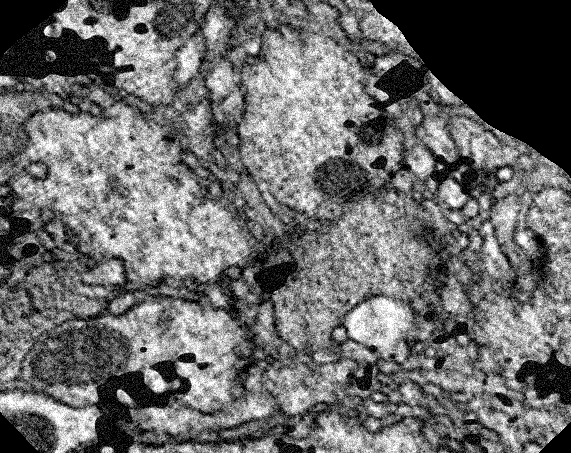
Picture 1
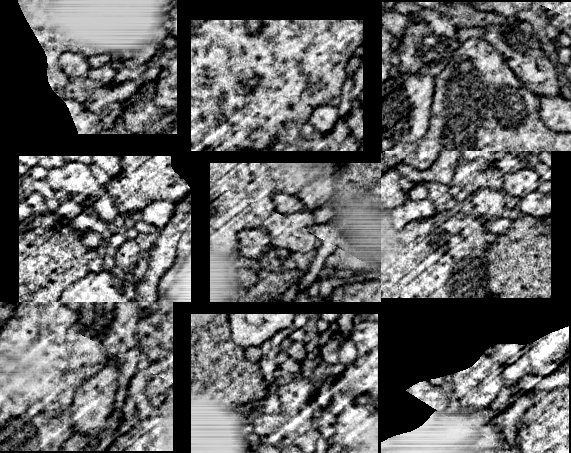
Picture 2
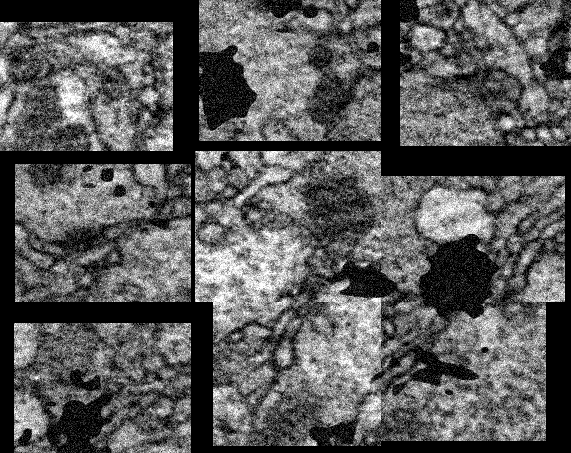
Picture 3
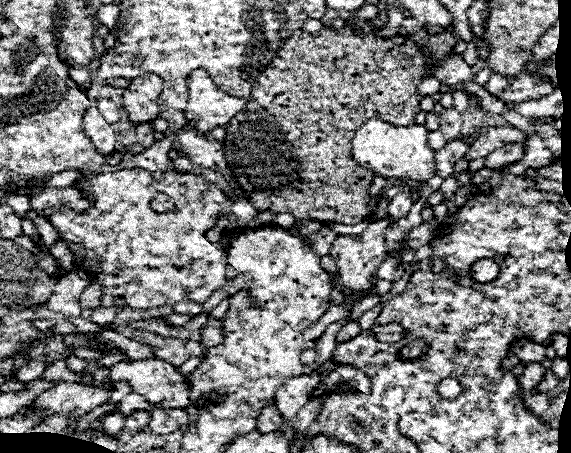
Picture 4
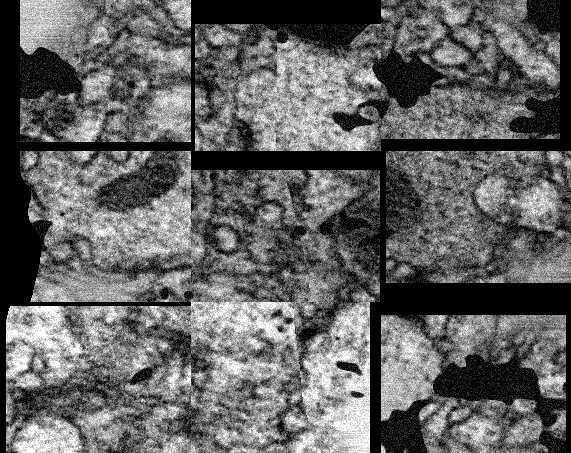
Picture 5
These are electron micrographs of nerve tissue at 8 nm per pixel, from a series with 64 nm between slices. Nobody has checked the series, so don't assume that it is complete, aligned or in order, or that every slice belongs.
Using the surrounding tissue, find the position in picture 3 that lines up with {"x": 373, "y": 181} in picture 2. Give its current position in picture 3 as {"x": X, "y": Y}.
{"x": 364, "y": 167}

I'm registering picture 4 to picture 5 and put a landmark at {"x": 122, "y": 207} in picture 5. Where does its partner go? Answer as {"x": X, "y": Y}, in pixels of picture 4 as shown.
{"x": 10, "y": 125}

